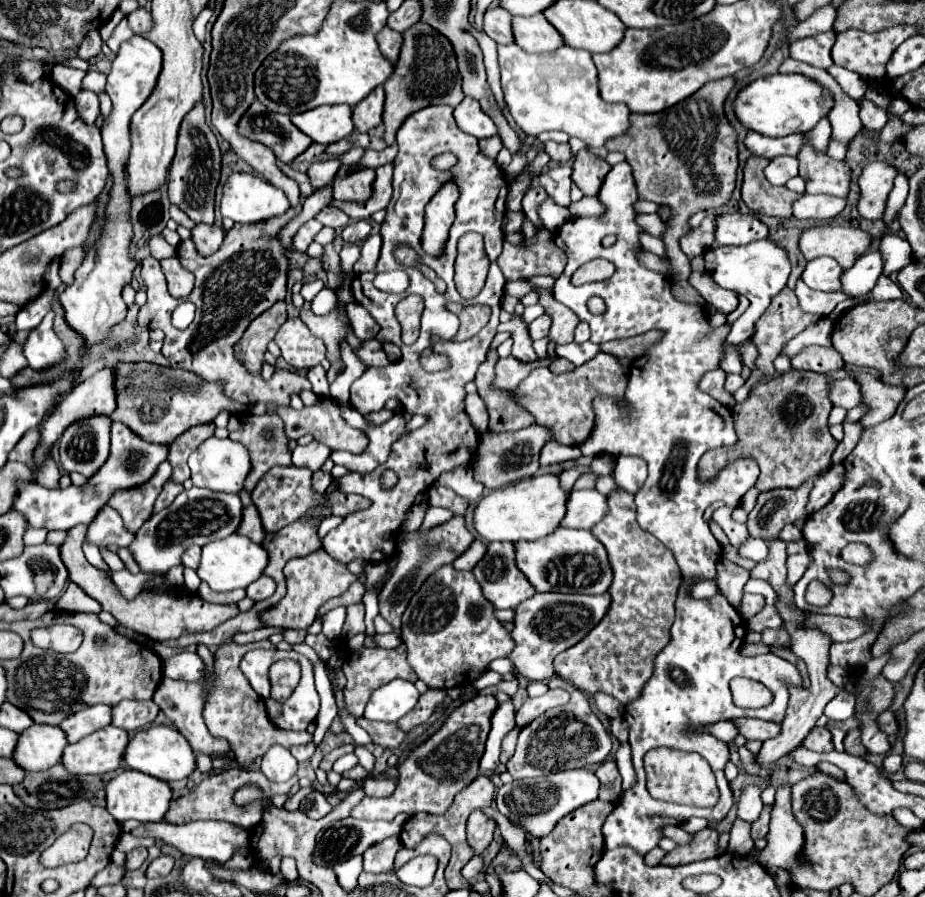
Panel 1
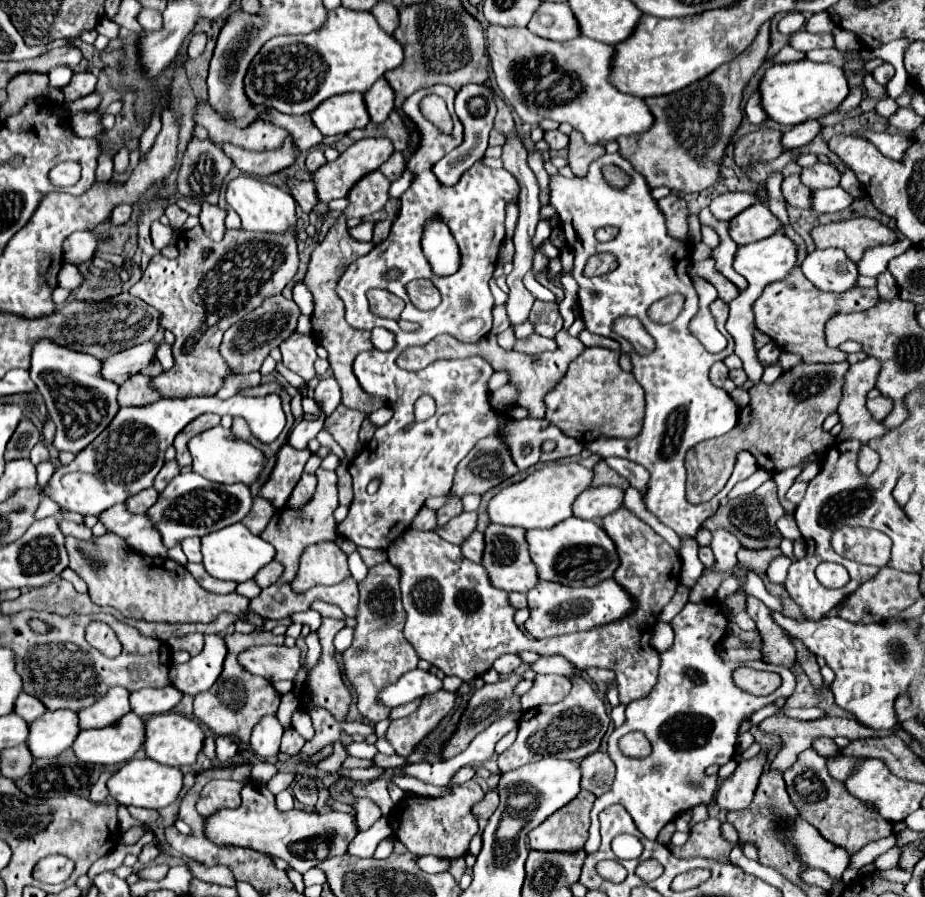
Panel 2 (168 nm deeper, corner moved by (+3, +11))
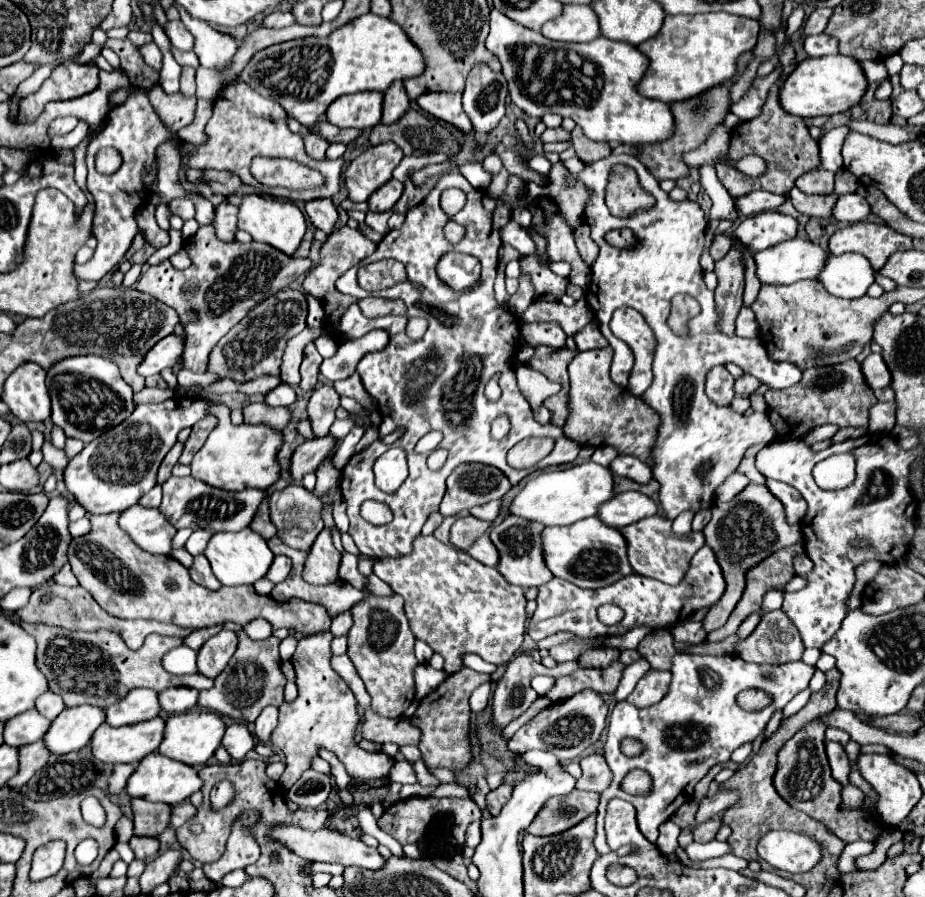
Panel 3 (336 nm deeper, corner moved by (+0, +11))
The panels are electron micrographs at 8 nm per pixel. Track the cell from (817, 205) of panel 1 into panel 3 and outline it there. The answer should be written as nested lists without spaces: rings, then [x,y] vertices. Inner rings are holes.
[[[860,194],[840,196],[836,202],[836,208],[834,208],[834,218],[838,222],[848,222],[848,224],[862,222],[868,218],[868,214],[870,214],[870,204]]]

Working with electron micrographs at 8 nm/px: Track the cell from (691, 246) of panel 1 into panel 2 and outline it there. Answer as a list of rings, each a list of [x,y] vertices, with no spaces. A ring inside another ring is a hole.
[[[727,192],[727,194],[719,194],[709,210],[713,214],[715,220],[731,220],[733,216],[737,216],[739,212],[743,212],[747,206],[755,204],[755,196],[753,194],[747,194],[747,192]]]

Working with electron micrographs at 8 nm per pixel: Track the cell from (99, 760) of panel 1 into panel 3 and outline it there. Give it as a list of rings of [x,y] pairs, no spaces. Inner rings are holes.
[[[162,718],[118,728],[102,724],[92,736],[92,752],[102,762],[138,764],[144,756],[158,750],[164,738],[164,724]]]

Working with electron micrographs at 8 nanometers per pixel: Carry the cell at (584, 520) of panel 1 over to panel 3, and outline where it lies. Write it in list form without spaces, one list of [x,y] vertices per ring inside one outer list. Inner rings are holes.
[[[624,492],[620,496],[616,496],[616,500],[610,500],[608,504],[604,504],[604,508],[600,508],[598,516],[614,528],[624,528],[628,524],[636,524],[644,518],[656,516],[660,514],[660,502],[644,496],[640,492]]]

